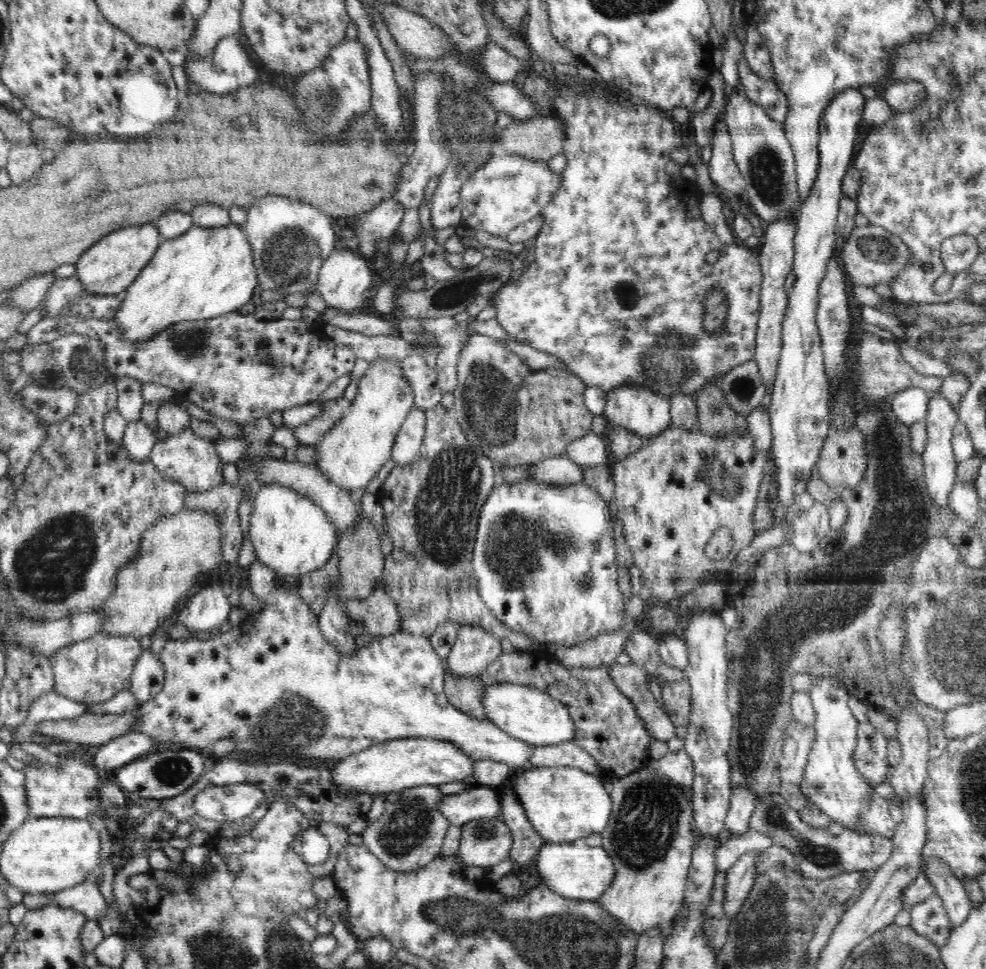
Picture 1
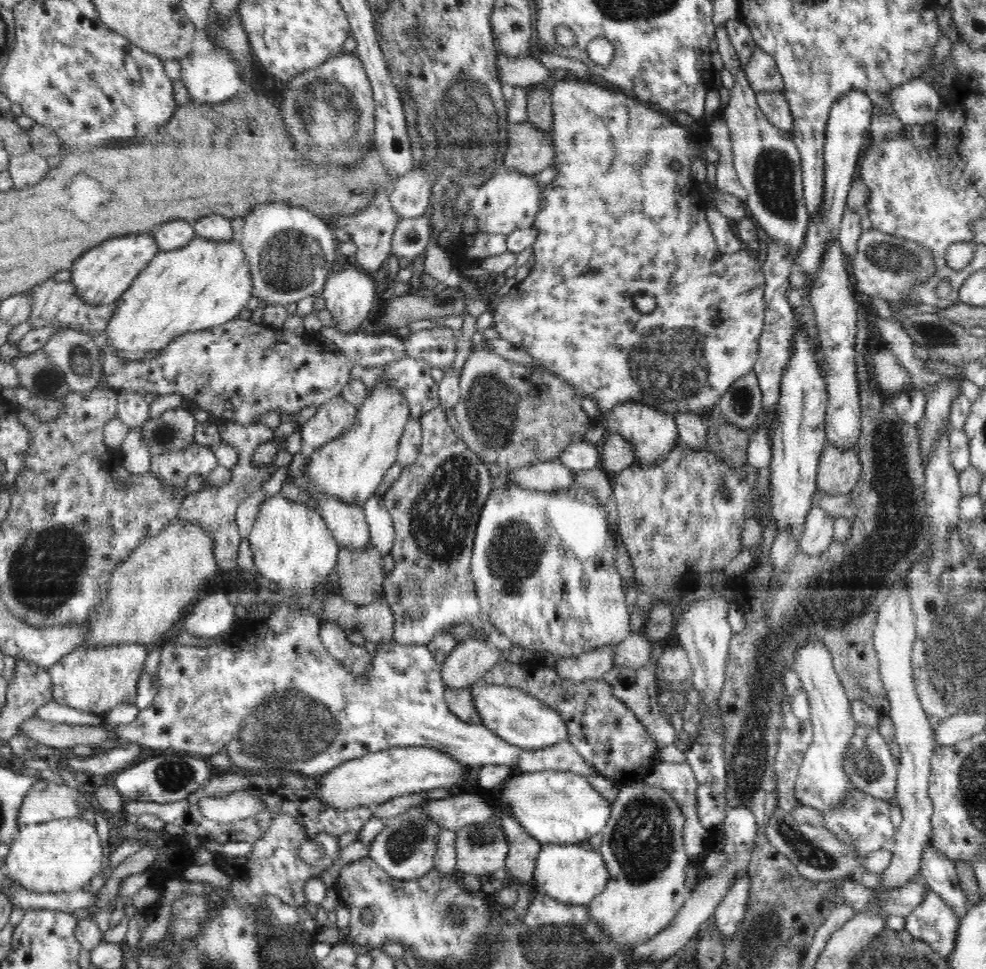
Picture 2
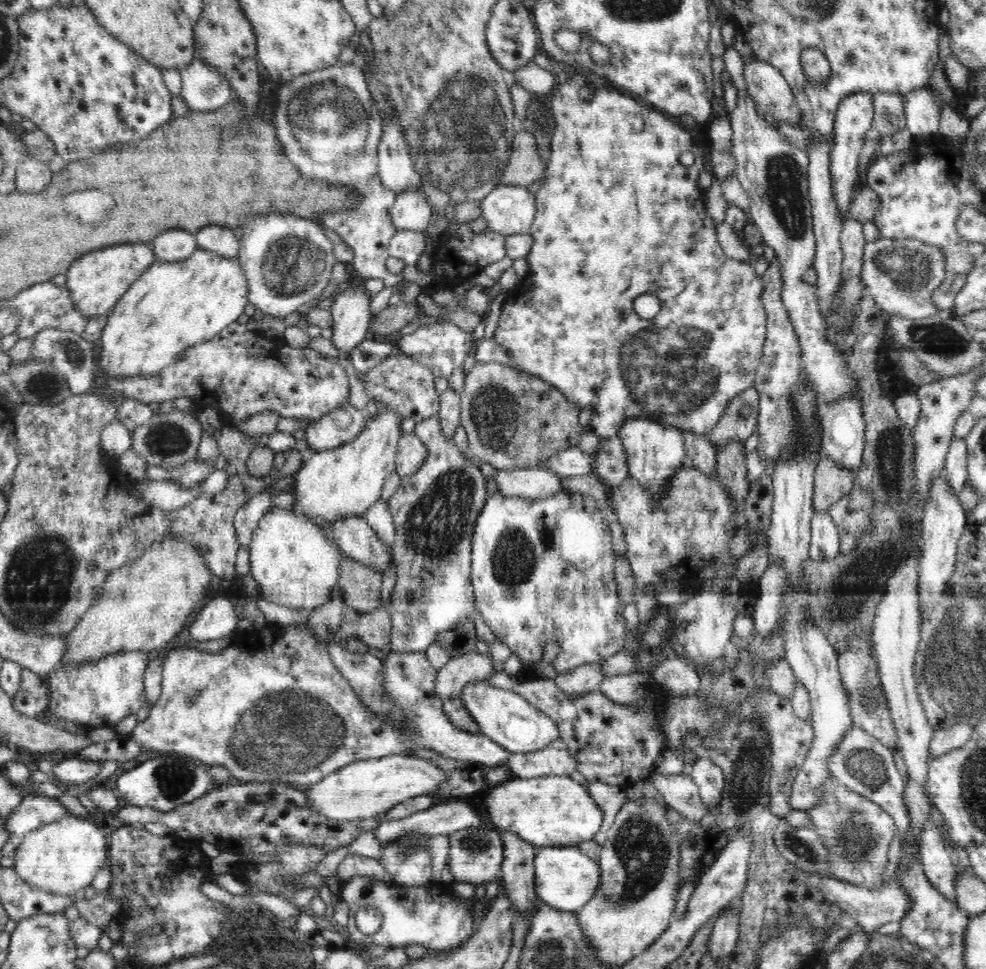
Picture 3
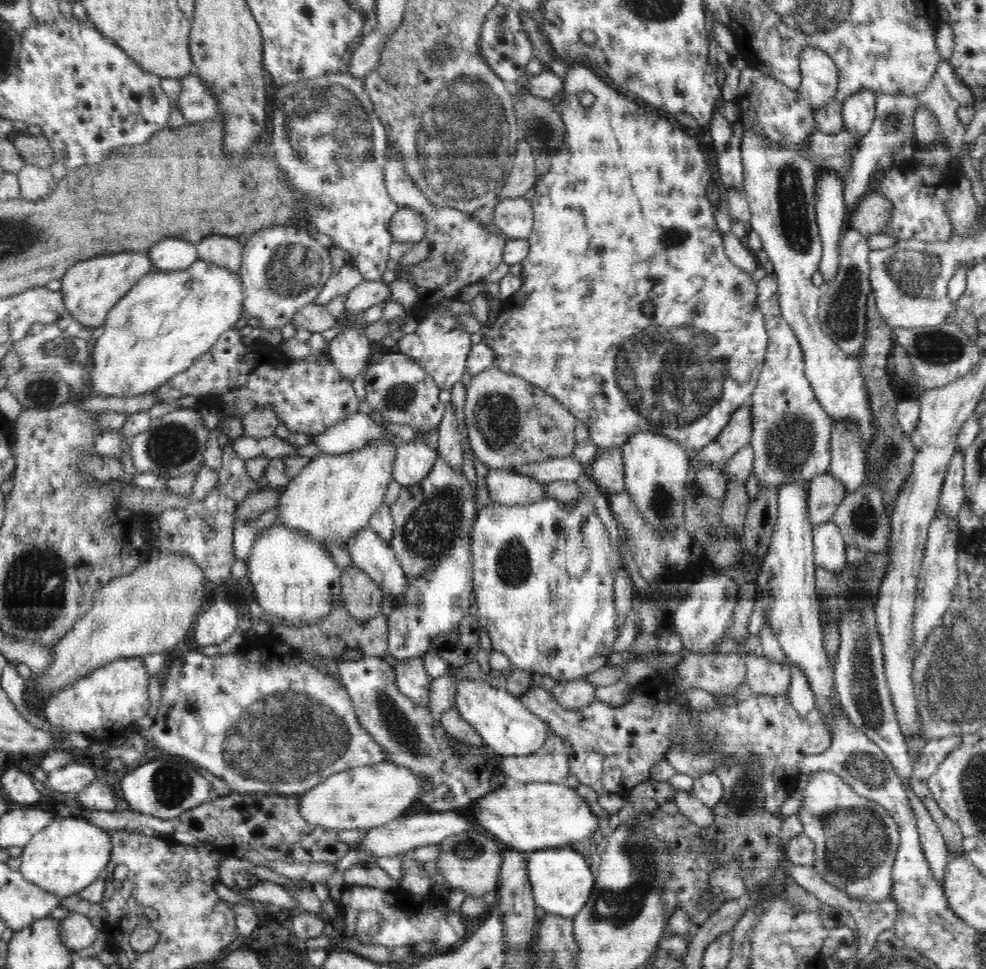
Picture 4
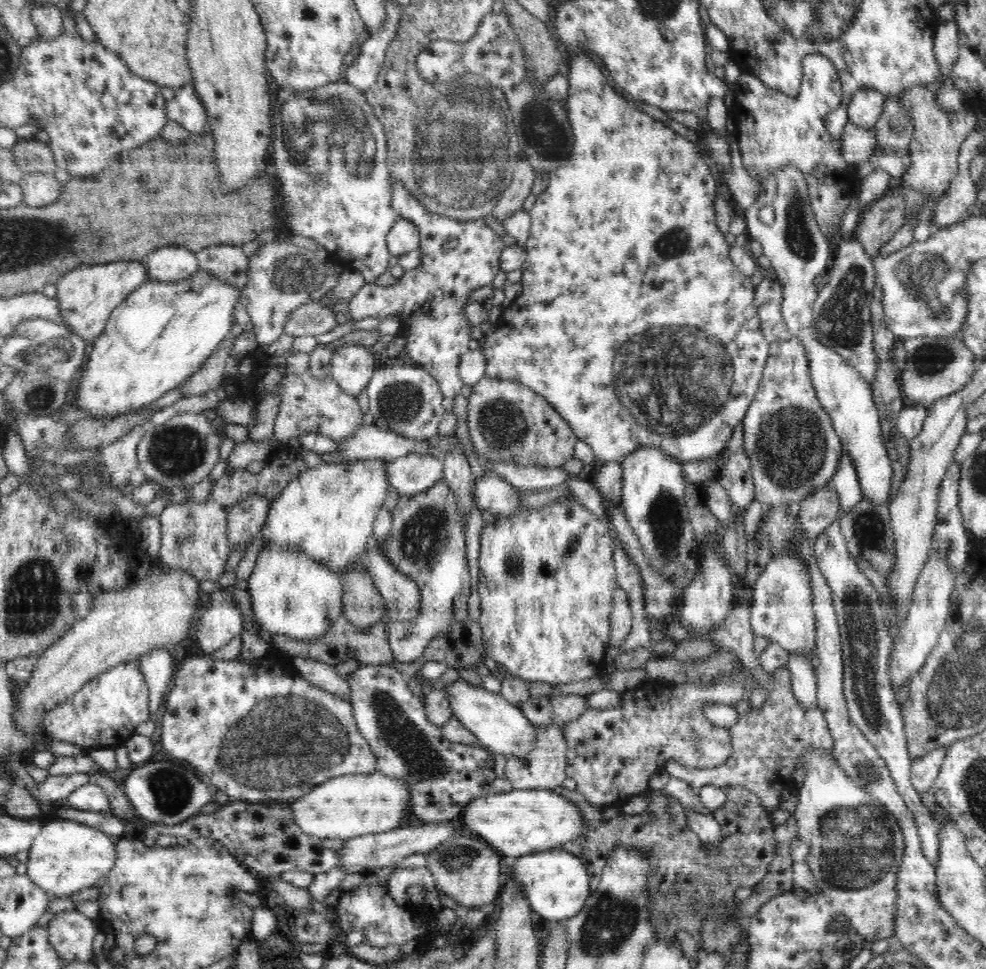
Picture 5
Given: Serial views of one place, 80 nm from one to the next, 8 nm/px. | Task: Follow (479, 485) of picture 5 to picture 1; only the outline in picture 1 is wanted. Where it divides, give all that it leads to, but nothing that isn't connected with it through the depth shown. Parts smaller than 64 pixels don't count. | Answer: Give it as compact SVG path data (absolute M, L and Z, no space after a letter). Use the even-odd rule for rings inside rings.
M560 455L530 465L530 479L548 485L578 484L584 480L583 468L568 456Z

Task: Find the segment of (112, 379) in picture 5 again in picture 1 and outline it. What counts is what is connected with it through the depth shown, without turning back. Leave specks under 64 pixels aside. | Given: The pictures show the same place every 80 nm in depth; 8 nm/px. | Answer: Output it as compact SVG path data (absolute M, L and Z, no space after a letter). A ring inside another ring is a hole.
M230 222L225 227L208 229L192 223L184 234L159 243L152 260L149 260L138 278L125 291L124 301L115 312L114 320L129 342L146 342L154 338L154 334L160 334L166 328L170 328L172 324L210 320L240 310L250 302L257 286L258 275L254 267L254 255L244 225Z

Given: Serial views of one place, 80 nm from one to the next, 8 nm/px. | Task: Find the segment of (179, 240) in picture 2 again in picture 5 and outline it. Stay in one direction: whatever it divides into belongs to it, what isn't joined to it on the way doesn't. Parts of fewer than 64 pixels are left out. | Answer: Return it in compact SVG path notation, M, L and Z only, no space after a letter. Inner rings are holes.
M178 245L156 247L146 256L144 265L148 279L160 282L182 280L200 269L196 255Z

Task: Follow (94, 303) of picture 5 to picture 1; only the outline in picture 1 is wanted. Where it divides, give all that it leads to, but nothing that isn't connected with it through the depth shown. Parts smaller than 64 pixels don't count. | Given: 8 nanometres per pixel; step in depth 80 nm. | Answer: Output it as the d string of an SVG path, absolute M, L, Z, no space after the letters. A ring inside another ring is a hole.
M152 223L124 227L98 239L75 263L76 277L83 288L95 296L116 296L125 292L152 260L161 242L160 231Z

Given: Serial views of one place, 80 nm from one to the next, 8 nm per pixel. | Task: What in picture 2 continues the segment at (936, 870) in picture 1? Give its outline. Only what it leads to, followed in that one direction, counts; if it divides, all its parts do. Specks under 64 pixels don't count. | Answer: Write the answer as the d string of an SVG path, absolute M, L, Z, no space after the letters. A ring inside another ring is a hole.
M928 846L922 855L920 868L928 888L940 895L956 915L965 917L969 910L968 900L960 886L954 862Z

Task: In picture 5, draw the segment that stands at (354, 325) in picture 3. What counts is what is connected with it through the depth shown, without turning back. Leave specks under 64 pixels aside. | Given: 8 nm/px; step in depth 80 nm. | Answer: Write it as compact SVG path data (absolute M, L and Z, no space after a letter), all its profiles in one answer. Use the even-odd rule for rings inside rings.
M360 344L342 345L331 352L331 376L338 383L338 387L354 397L367 389L370 377L380 364L374 360L369 347Z

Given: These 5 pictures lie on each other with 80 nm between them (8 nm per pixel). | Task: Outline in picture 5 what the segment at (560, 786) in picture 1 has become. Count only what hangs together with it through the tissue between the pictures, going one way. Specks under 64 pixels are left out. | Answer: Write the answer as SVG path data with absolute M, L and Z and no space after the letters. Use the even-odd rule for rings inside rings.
M513 790L491 793L472 800L462 812L462 832L474 834L494 848L505 860L537 851L560 848L585 832L584 816L574 802L565 800L555 790Z

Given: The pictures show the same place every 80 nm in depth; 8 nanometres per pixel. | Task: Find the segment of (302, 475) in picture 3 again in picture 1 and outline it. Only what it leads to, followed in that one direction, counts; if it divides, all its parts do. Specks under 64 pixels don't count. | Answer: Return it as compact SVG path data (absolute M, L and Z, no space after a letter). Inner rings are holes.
M378 358L369 363L366 373L358 382L355 398L350 402L347 415L344 415L332 428L332 432L326 432L316 446L316 462L318 469L328 477L328 481L336 483L338 487L350 494L351 490L358 490L356 494L364 494L366 485L377 475L382 465L390 458L394 440L400 432L402 424L408 413L414 407L414 391L408 379L404 378L400 360L387 360Z

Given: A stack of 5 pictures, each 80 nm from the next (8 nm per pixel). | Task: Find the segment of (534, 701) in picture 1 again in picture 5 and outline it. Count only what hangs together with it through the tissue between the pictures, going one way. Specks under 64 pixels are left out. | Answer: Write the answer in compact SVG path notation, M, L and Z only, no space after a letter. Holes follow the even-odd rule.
M458 680L447 684L446 693L452 707L452 715L470 732L478 737L483 748L493 755L504 754L507 758L526 756L530 750L536 748L536 731L540 727L528 723L526 715L521 709L511 704L501 693L494 694L482 687L476 687Z

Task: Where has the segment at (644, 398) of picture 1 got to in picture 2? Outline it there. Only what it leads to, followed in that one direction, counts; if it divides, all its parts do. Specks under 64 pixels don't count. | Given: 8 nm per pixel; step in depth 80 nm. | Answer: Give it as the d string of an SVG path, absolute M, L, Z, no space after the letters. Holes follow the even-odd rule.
M627 400L625 403L614 405L606 415L606 427L609 434L620 434L634 447L634 463L640 463L642 467L655 465L659 460L664 460L667 454L678 444L678 428L675 417L670 413L648 406L642 401Z

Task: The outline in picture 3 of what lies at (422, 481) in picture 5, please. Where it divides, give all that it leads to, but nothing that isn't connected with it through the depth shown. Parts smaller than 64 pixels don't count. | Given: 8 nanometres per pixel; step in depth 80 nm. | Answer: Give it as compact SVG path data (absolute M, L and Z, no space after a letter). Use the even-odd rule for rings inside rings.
M414 433L403 435L397 446L396 472L400 477L414 475L416 470L423 465L427 455L427 446Z

